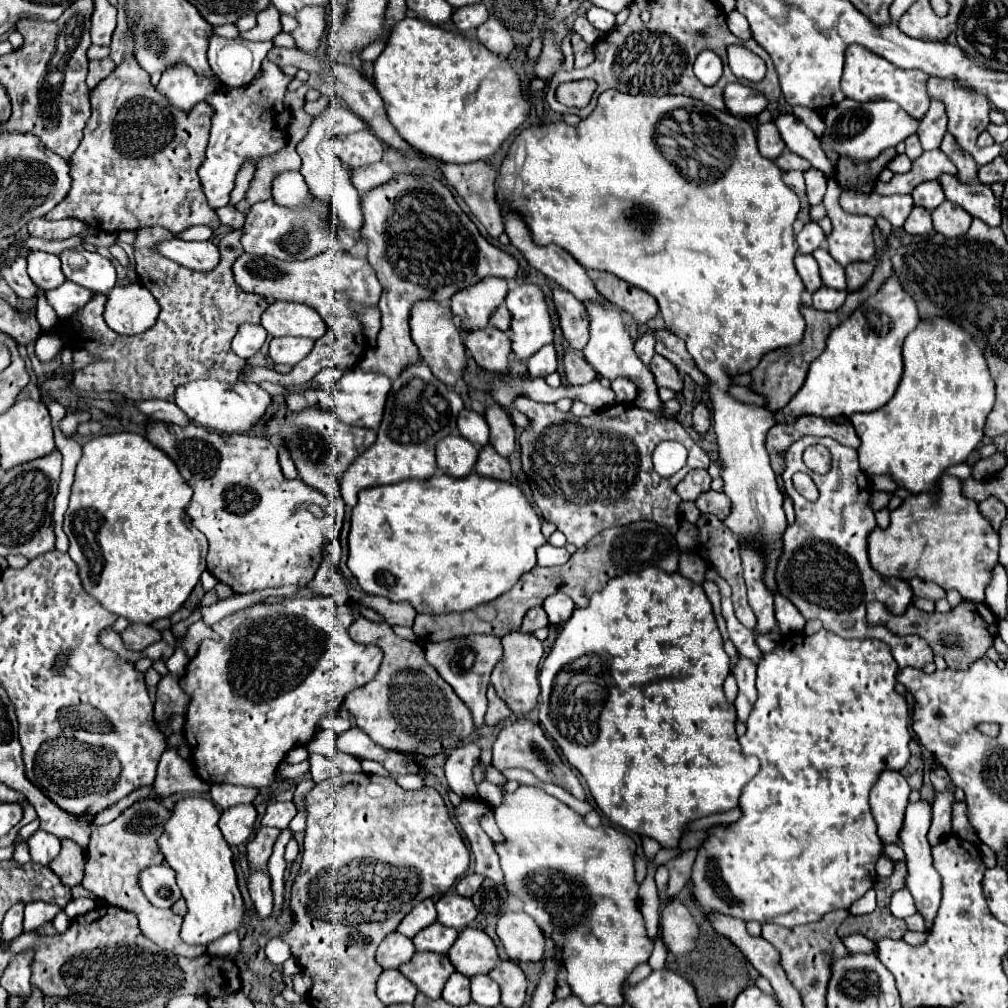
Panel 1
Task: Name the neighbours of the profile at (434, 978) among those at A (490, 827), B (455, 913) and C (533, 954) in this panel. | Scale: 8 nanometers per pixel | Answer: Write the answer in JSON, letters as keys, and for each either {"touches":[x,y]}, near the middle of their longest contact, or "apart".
{"A":"apart","B":"apart","C":"apart"}

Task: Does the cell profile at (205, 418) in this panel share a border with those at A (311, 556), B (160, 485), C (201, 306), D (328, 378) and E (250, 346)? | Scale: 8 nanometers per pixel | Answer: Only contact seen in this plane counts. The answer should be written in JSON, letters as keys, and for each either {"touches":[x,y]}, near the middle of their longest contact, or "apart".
{"A":{"touches":[200,425]},"B":"apart","C":{"touches":[200,379]},"D":"apart","E":"apart"}

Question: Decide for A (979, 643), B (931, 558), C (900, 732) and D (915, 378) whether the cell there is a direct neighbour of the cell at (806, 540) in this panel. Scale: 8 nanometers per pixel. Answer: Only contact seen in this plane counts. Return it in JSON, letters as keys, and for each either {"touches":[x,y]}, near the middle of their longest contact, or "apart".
{"A":{"touches":[891,631]},"B":{"touches":[871,564]},"C":{"touches":[864,639]},"D":{"touches":[858,461]}}

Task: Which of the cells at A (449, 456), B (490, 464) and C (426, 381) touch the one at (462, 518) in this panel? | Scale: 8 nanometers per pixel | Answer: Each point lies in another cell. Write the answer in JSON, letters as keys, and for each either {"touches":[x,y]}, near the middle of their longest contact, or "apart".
{"A":{"touches":[453,476]},"B":{"touches":[490,477]},"C":{"touches":[392,483]}}

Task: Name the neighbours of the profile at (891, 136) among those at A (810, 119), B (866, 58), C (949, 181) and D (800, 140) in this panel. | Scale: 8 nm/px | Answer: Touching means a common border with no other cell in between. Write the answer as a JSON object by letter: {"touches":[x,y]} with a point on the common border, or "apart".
{"A":{"touches":[823,123]},"B":{"touches":[884,99]},"C":"apart","D":{"touches":[821,145]}}

